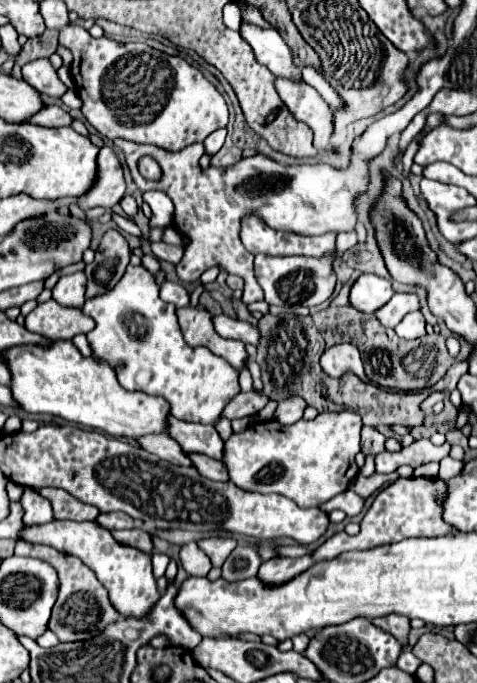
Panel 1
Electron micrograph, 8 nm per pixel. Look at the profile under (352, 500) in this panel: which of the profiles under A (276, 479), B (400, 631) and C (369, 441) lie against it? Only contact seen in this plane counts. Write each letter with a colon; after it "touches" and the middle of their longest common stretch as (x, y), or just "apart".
A: touches (337, 494)
B: apart
C: apart

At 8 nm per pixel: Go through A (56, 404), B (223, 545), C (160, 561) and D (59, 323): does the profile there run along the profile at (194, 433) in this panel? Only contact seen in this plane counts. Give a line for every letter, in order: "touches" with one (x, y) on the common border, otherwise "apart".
A: touches (165, 423)
B: apart
C: apart
D: apart

